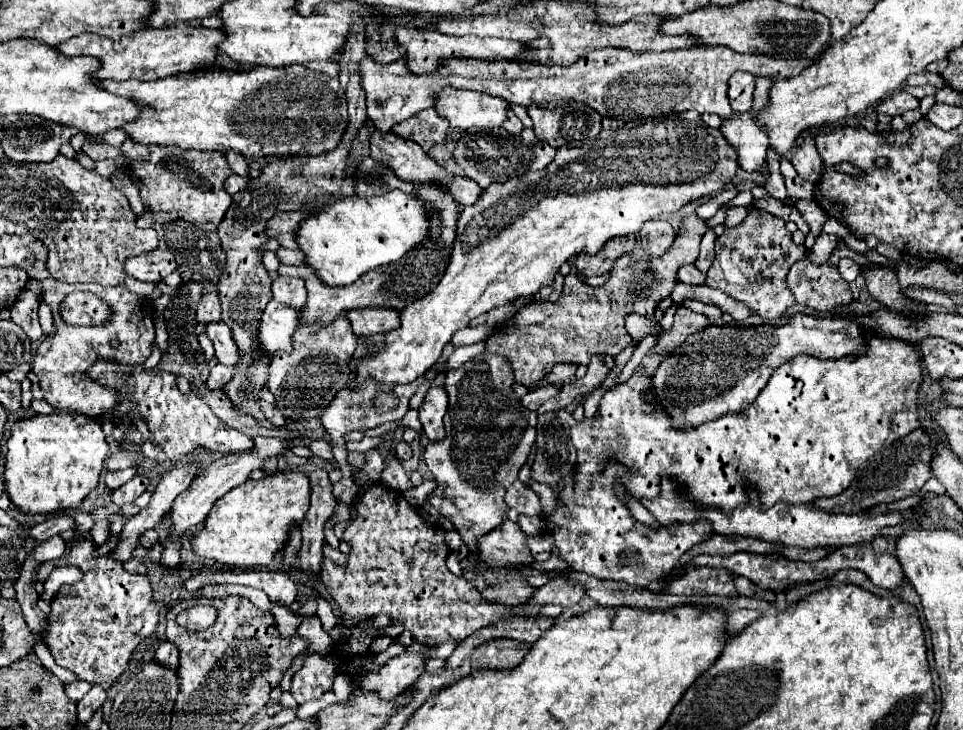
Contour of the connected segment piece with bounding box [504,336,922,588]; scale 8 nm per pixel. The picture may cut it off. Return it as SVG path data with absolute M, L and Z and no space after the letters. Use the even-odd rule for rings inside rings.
M870 336L870 348L866 356L860 356L858 360L836 362L818 360L814 356L796 356L790 360L790 364L784 364L778 368L778 372L774 372L770 384L766 384L750 410L726 414L718 420L682 430L674 428L672 416L664 408L646 402L646 396L654 394L654 386L652 374L640 366L632 378L628 378L628 382L604 392L592 418L578 422L568 410L556 412L562 420L568 422L572 444L578 450L574 468L560 482L560 492L556 492L556 508L550 514L544 514L544 506L538 494L522 480L516 480L510 486L504 502L518 510L518 514L546 518L546 534L554 540L554 550L550 554L564 558L570 570L584 572L600 580L626 582L644 588L650 582L664 580L676 568L682 554L686 554L694 544L706 542L710 536L714 536L714 530L712 524L704 518L698 518L692 524L650 528L630 514L626 502L622 502L616 494L616 486L624 488L624 496L628 500L652 500L660 496L662 478L668 478L678 484L678 490L686 500L700 508L718 508L726 516L730 516L734 508L750 504L750 490L756 490L762 508L770 508L780 500L788 504L808 504L816 498L836 496L850 486L850 480L856 476L858 468L870 456L874 456L874 452L878 452L882 446L890 446L894 440L910 434L920 426L916 408L920 380L918 352L912 348L912 344L896 338Z

